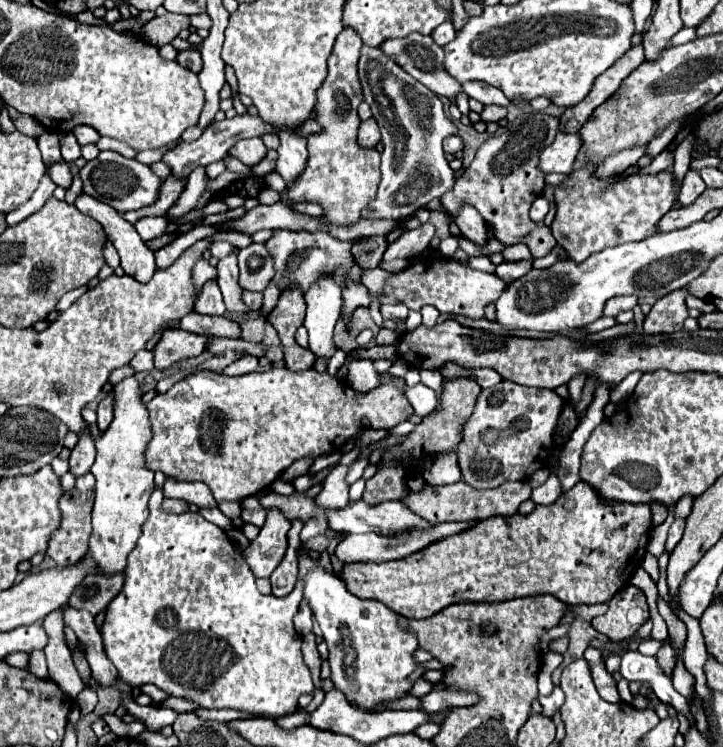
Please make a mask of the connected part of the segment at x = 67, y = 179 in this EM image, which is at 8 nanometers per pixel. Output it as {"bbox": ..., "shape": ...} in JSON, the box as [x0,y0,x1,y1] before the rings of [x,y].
{"bbox":[48,163,72,187],"shape":[[[54,163],[50,169],[48,169],[48,173],[50,173],[50,177],[52,177],[52,181],[56,183],[56,185],[62,185],[62,187],[70,187],[70,183],[72,183],[72,173],[70,173],[70,167],[68,167],[68,163]]]}

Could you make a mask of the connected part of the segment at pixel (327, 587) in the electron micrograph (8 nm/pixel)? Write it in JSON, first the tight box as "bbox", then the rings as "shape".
{"bbox":[304,565,418,711],"shape":[[[322,565],[312,567],[312,571],[308,571],[308,575],[304,575],[304,599],[308,601],[308,605],[314,613],[314,619],[318,621],[318,625],[322,629],[324,641],[328,643],[332,681],[340,691],[346,693],[346,697],[352,705],[356,703],[362,711],[376,709],[382,701],[404,697],[412,689],[412,685],[408,683],[408,675],[416,669],[416,661],[414,661],[412,653],[418,649],[418,641],[414,635],[404,633],[398,627],[398,619],[392,609],[388,609],[380,601],[360,599],[360,597],[352,595],[344,587],[344,581],[334,571],[326,571]]]}

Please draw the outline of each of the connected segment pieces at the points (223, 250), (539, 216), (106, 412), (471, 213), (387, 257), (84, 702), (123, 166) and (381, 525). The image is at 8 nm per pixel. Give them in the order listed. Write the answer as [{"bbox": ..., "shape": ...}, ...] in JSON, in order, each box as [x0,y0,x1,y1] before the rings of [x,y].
[{"bbox":[208,241,234,259],"shape":[[[214,241],[214,243],[210,243],[208,251],[210,251],[210,255],[212,255],[212,257],[222,259],[222,257],[226,257],[228,253],[232,253],[232,251],[234,251],[234,247],[232,247],[230,243],[226,243],[226,241]]]},{"bbox":[530,197,548,223],"shape":[[[538,197],[534,203],[532,203],[532,209],[530,209],[530,219],[536,221],[536,223],[542,223],[546,213],[548,213],[548,201],[544,197]]]},{"bbox":[98,391,114,431],"shape":[[[110,391],[98,405],[98,427],[100,431],[104,431],[114,417],[114,391]]]},{"bbox":[456,203,488,243],"shape":[[[464,203],[464,207],[460,207],[460,215],[456,215],[456,225],[460,229],[460,233],[464,237],[468,237],[474,243],[486,243],[488,235],[486,235],[486,223],[482,219],[482,215],[474,209],[468,207],[468,203]]]},{"bbox":[384,223,432,261],"shape":[[[424,223],[418,229],[412,231],[404,231],[394,243],[388,245],[386,253],[384,253],[384,261],[392,261],[392,259],[410,259],[414,253],[424,253],[424,249],[428,247],[430,239],[432,239],[432,225]]]},{"bbox":[74,687,98,715],"shape":[[[86,687],[84,691],[80,691],[80,693],[78,693],[78,697],[76,697],[74,701],[80,705],[82,715],[86,715],[86,713],[94,711],[94,707],[96,707],[96,703],[98,703],[98,695],[96,695],[96,691],[94,691],[94,689]]]},{"bbox":[80,151,162,213],"shape":[[[100,151],[100,155],[94,161],[88,161],[86,167],[80,169],[80,179],[84,183],[86,195],[92,195],[102,203],[108,203],[120,213],[154,203],[162,185],[162,179],[156,177],[148,165],[142,165],[136,159],[126,159],[116,151]]]},{"bbox":[328,499,432,537],"shape":[[[362,499],[348,503],[340,511],[332,511],[328,515],[330,529],[344,533],[376,533],[384,537],[392,537],[412,527],[428,529],[432,523],[420,519],[414,511],[408,511],[402,501],[386,501],[380,505],[366,505]]]}]

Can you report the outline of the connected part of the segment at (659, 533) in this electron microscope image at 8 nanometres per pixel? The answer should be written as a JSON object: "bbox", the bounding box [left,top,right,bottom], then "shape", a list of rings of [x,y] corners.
{"bbox":[646,504,675,558],"shape":[[[675,504],[670,505],[668,507],[669,514],[666,521],[663,524],[654,527],[649,533],[650,537],[646,549],[648,549],[648,553],[652,553],[652,555],[657,558],[659,558],[660,555],[664,552],[668,530],[675,519],[674,510]]]}

